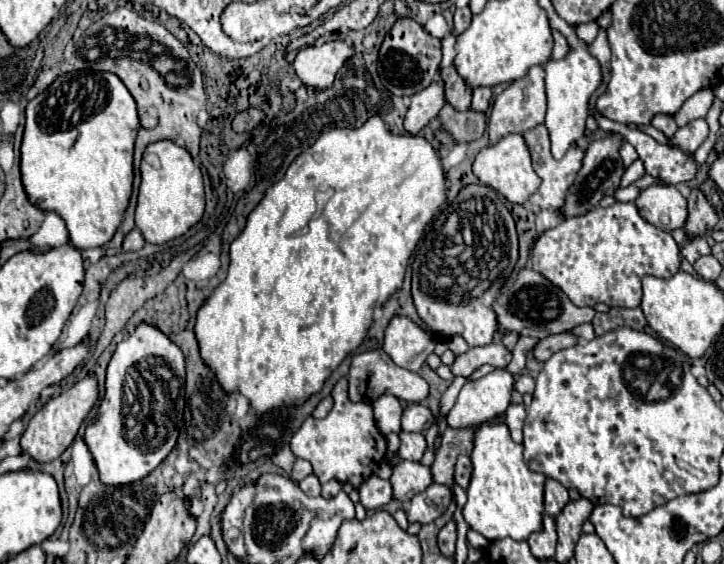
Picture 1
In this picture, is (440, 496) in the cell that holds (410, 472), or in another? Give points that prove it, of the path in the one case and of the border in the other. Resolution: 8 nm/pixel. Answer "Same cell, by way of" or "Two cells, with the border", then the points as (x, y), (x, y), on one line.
Two cells, with the border (407, 506), (418, 493), (425, 491), (433, 482)

